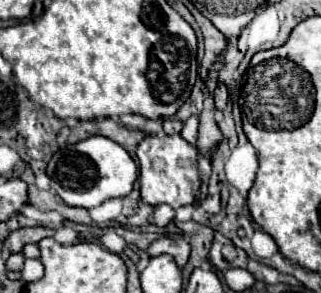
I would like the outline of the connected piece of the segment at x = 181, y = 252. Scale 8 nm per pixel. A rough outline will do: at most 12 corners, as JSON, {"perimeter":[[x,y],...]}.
{"perimeter":[[160,237],[148,255],[172,255],[178,267],[190,257],[184,237]]}

